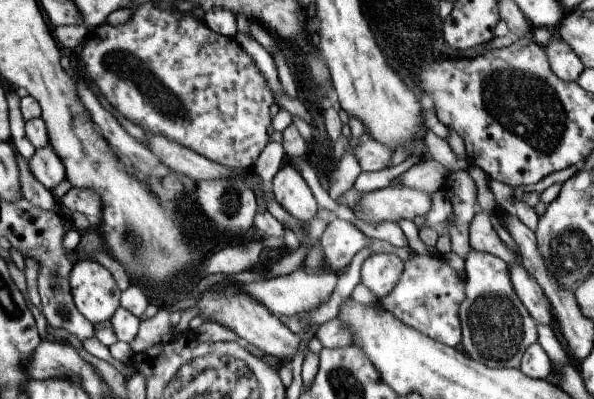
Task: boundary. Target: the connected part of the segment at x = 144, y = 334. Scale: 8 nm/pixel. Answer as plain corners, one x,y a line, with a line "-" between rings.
165,308
159,309
153,317
143,319
139,323
139,331
133,337
133,341
129,343
129,349
133,354
140,353
151,347
161,343
164,335
171,334
171,323
169,323
169,315

